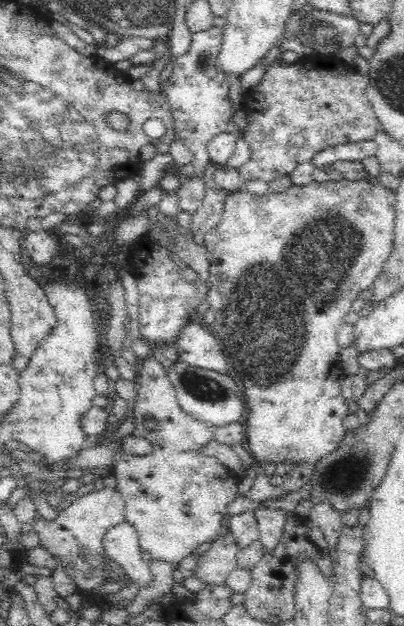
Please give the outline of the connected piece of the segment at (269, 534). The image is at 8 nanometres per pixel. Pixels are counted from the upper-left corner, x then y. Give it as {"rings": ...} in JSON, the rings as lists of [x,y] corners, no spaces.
{"rings":[[[260,507],[254,510],[259,533],[258,540],[265,551],[273,551],[283,534],[284,524],[289,518],[296,517],[294,513],[281,509]]]}

